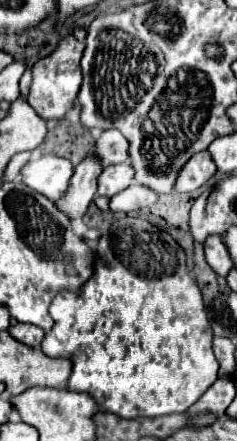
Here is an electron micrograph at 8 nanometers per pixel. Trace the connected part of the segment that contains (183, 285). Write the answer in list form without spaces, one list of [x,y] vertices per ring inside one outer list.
[[[126,216],[126,218],[120,218],[120,220],[112,222],[110,230],[104,232],[100,236],[100,240],[98,240],[92,276],[80,286],[78,292],[62,290],[52,300],[50,314],[54,318],[54,326],[42,340],[42,352],[48,354],[48,356],[62,356],[62,358],[72,360],[74,370],[72,370],[72,376],[68,380],[68,390],[88,392],[90,396],[96,398],[100,410],[112,412],[112,414],[116,414],[120,418],[138,418],[138,416],[154,418],[154,416],[164,416],[164,414],[174,414],[174,412],[186,412],[218,378],[218,362],[216,362],[216,356],[212,352],[212,326],[210,326],[208,316],[206,316],[200,286],[198,286],[196,278],[190,274],[190,270],[186,266],[186,252],[168,232],[160,230],[158,226],[150,224],[144,218]]]

